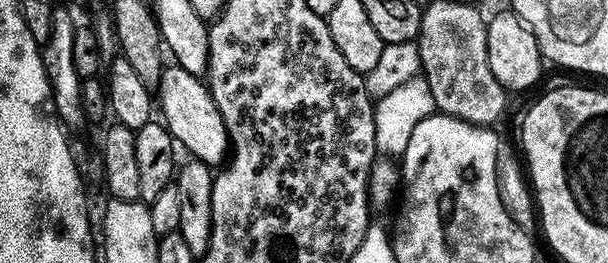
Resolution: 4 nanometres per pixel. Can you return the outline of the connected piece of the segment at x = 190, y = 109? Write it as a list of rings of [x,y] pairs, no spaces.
[[[175,66],[165,67],[158,87],[158,112],[173,141],[183,151],[185,148],[191,159],[201,160],[209,166],[225,163],[230,152],[228,131],[222,122],[222,114],[218,114],[218,106],[208,90],[207,83],[201,77],[186,74],[186,70]]]

